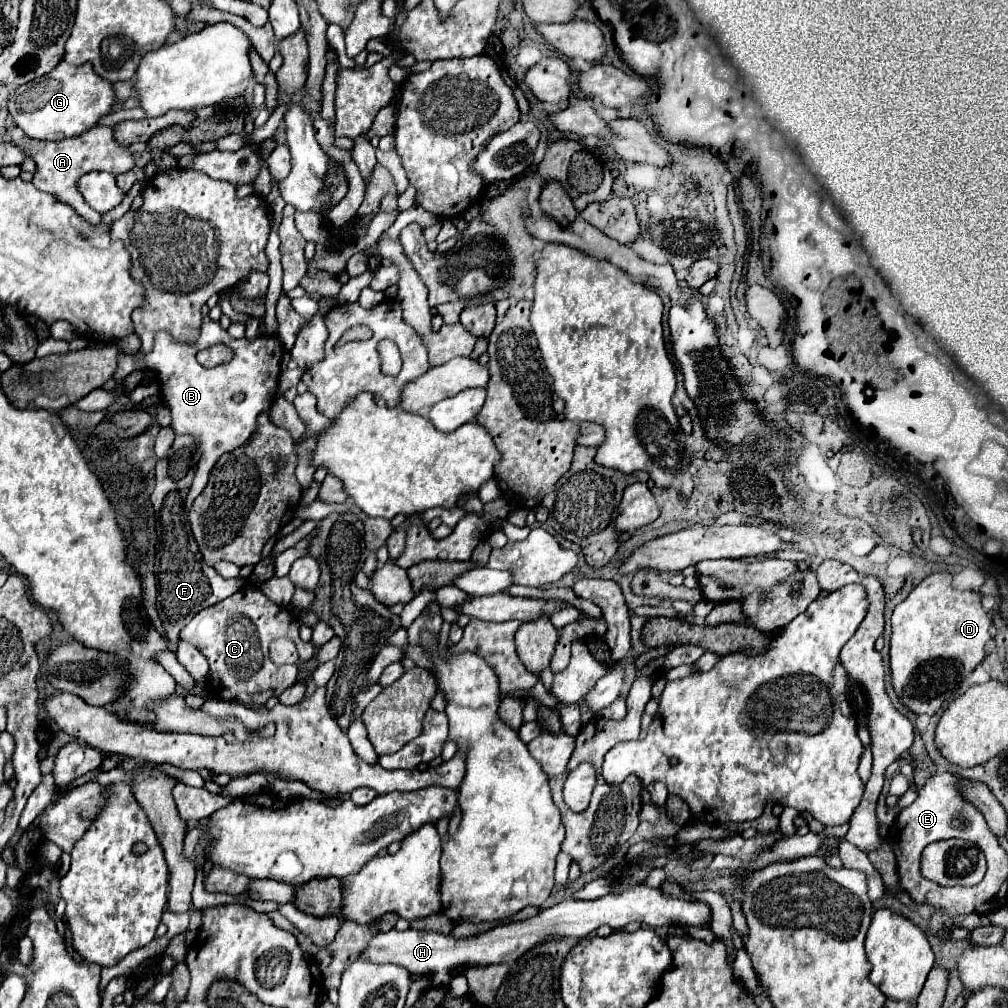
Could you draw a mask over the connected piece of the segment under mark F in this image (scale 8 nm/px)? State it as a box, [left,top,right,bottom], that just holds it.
[150,435,244,649]

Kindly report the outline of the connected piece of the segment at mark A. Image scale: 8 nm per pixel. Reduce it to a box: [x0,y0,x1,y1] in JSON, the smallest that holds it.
[12,125,134,225]

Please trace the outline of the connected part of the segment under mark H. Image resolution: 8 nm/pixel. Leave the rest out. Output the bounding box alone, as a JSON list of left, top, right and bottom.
[364,885,712,987]

